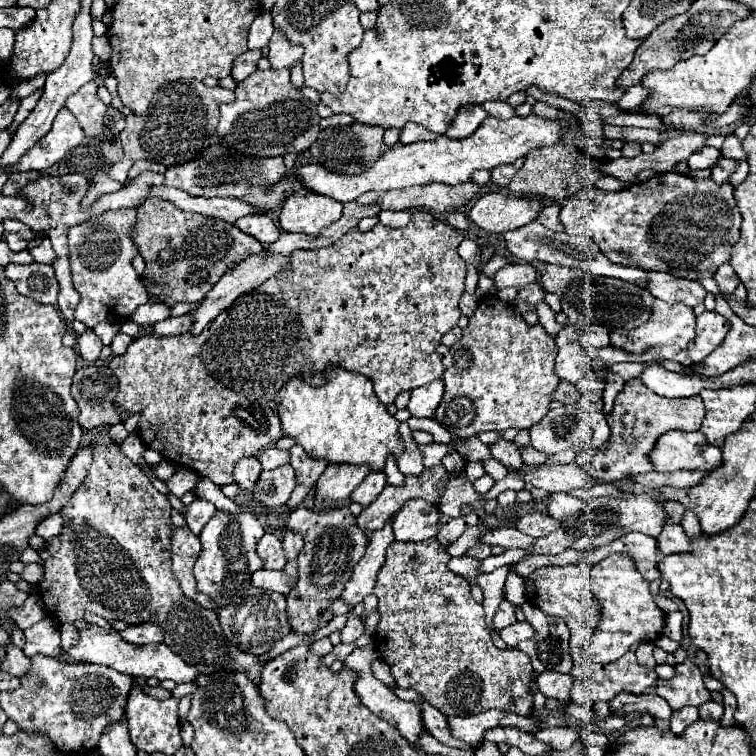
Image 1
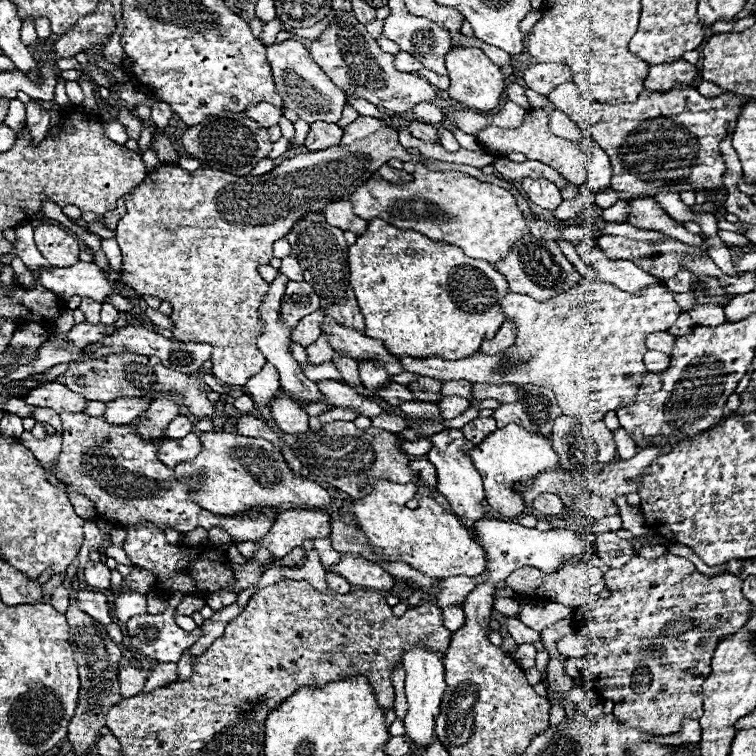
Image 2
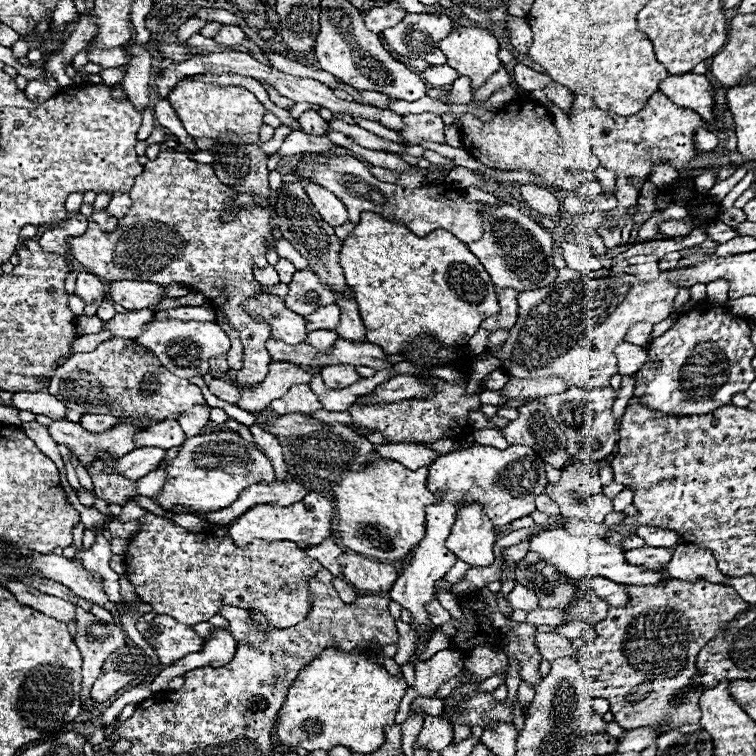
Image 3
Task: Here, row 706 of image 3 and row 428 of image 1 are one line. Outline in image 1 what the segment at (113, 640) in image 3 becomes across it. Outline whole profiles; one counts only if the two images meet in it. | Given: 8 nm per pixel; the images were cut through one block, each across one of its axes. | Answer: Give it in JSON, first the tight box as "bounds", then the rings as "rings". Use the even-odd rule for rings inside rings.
{"bounds":[72,364,122,430],"rings":[[[90,364],[76,370],[72,378],[72,398],[80,408],[78,422],[90,430],[100,424],[122,422],[112,400],[116,396],[118,380],[106,364]]]}

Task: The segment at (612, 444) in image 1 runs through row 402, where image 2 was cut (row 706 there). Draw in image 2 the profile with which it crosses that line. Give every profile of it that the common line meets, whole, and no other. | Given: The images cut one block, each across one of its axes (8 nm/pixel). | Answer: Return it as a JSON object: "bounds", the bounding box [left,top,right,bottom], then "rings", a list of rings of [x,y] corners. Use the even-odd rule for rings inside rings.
{"bounds":[576,554,752,736],"rings":[[[666,554],[666,556],[660,556],[656,560],[646,560],[642,556],[634,556],[626,566],[610,568],[604,574],[604,580],[606,587],[611,592],[610,598],[602,598],[602,600],[596,600],[592,604],[586,604],[586,606],[578,608],[578,614],[576,614],[576,624],[580,626],[580,634],[590,638],[586,662],[592,664],[592,668],[596,668],[596,670],[600,668],[600,674],[596,674],[600,682],[588,682],[588,686],[598,690],[604,700],[614,702],[612,714],[618,722],[624,722],[626,726],[632,726],[636,730],[644,730],[644,732],[650,732],[656,736],[676,734],[676,732],[680,732],[684,718],[698,720],[702,714],[702,682],[712,674],[710,660],[712,660],[712,654],[716,650],[716,642],[720,642],[720,638],[728,638],[728,634],[736,634],[736,630],[740,630],[740,626],[744,626],[744,622],[748,622],[748,610],[752,610],[752,606],[742,594],[742,580],[734,574],[722,574],[722,576],[700,574],[688,558],[674,556],[674,554]]]}

